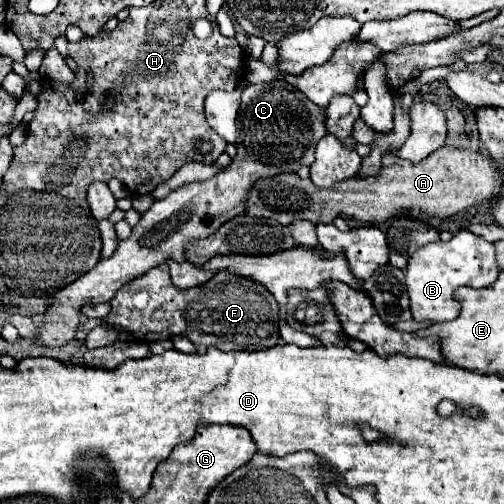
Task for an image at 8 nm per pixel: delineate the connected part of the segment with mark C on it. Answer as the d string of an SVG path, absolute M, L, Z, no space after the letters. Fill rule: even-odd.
M276 79L270 83L256 83L256 85L248 85L242 91L242 105L238 111L238 131L242 131L242 143L236 143L236 157L232 159L232 163L228 167L224 167L218 175L214 175L212 179L206 181L194 181L194 183L186 183L182 187L178 187L176 191L172 191L170 195L166 195L164 199L158 199L138 221L138 225L132 229L132 235L124 241L118 241L118 249L110 259L100 261L94 269L90 269L88 273L84 273L80 279L76 279L74 283L70 283L68 287L60 289L54 295L52 305L46 311L46 325L44 329L40 329L38 333L38 343L48 345L48 347L56 347L56 345L64 345L70 339L74 339L76 329L78 329L78 313L80 307L88 301L92 303L102 303L102 301L110 301L114 297L114 293L128 281L132 281L134 277L144 275L150 267L164 263L168 259L174 261L186 261L186 245L198 241L198 239L206 239L210 237L222 223L230 221L236 215L242 215L246 211L246 195L250 195L250 187L268 175L276 173L276 167L282 167L282 173L296 173L302 165L312 165L314 163L314 147L316 143L328 133L326 131L326 123L324 123L326 115L320 113L320 107L314 105L308 97L302 95L302 91L298 91L296 87L290 87L284 79Z

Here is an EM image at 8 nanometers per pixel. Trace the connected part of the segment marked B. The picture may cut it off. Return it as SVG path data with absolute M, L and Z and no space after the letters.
M462 229L454 233L450 241L434 241L420 247L410 259L406 267L406 287L410 295L410 309L414 321L452 321L460 313L460 303L454 299L454 291L460 285L470 287L488 287L500 275L500 267L496 263L496 249L492 243L476 237L472 231Z

